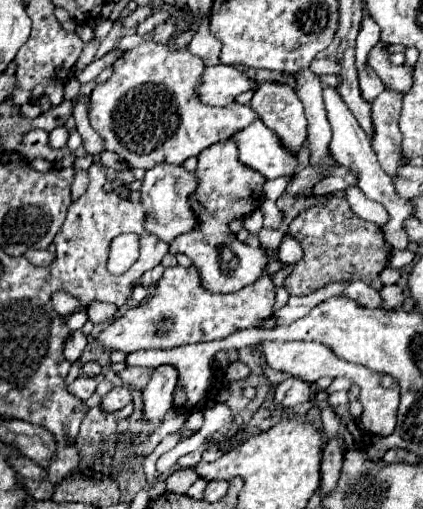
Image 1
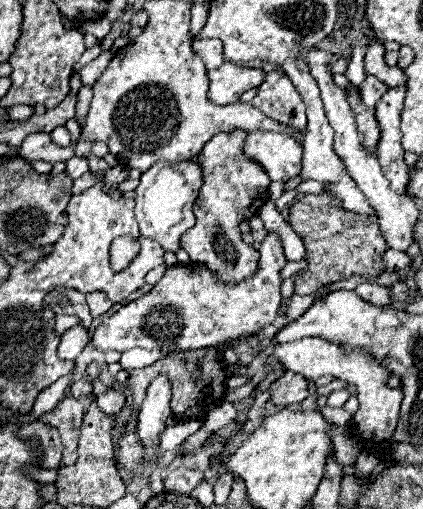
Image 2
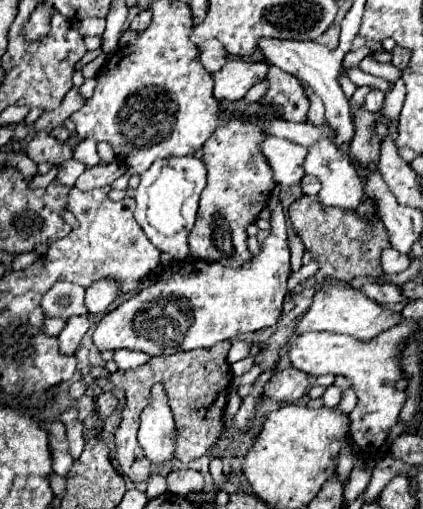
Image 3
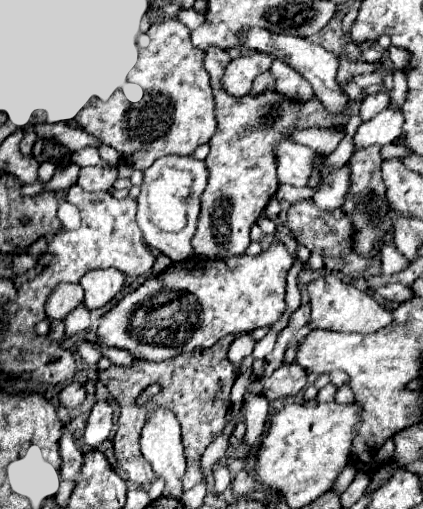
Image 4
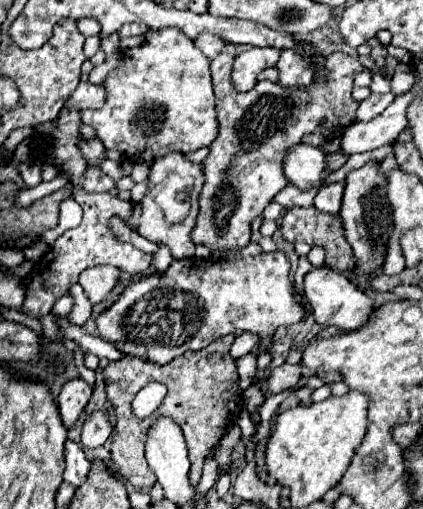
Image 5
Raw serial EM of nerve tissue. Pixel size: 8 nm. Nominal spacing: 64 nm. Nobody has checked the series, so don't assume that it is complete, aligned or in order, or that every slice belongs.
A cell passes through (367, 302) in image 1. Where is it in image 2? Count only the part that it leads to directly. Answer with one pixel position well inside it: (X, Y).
(377, 295)

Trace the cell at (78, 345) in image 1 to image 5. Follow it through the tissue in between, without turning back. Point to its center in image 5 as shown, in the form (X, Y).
(82, 311)

